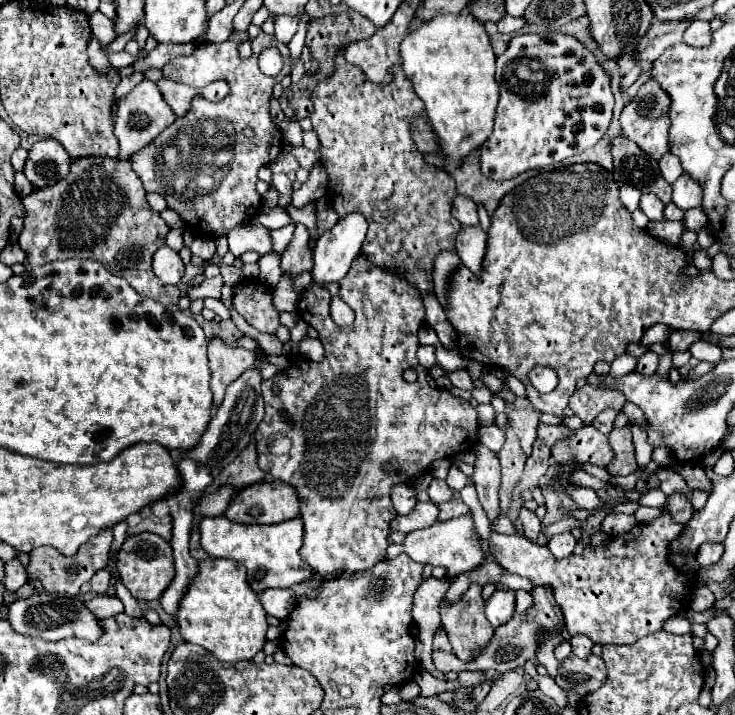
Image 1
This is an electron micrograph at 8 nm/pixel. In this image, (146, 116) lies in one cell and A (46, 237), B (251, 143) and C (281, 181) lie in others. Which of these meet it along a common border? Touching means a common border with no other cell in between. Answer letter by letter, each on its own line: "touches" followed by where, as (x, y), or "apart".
A: touches (123, 158)
B: touches (152, 139)
C: apart

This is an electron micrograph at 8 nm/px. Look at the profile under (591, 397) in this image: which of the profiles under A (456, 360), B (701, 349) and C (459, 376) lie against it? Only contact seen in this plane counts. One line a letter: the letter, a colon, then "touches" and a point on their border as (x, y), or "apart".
A: apart
B: apart
C: apart

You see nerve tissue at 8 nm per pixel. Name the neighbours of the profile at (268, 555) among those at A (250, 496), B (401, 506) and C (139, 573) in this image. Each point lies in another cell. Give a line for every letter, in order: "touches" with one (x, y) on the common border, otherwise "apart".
A: touches (258, 523)
B: apart
C: apart

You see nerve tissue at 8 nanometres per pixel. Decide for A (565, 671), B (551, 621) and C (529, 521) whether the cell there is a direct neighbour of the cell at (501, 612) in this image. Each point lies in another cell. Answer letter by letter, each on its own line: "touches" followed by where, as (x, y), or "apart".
A: apart
B: touches (506, 621)
C: apart

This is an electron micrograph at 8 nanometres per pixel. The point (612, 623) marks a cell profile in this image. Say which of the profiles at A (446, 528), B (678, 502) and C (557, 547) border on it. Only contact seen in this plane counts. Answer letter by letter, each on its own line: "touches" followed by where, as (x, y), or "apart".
A: touches (480, 547)
B: touches (675, 520)
C: touches (555, 556)

